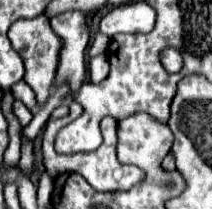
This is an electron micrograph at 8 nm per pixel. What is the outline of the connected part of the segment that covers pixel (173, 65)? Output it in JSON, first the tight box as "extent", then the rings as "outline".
{"extent":[162,48,182,72],"outline":[[[166,48],[166,50],[162,52],[162,64],[164,64],[164,68],[166,68],[168,72],[178,72],[178,70],[182,68],[182,56],[176,54],[174,48]]]}

